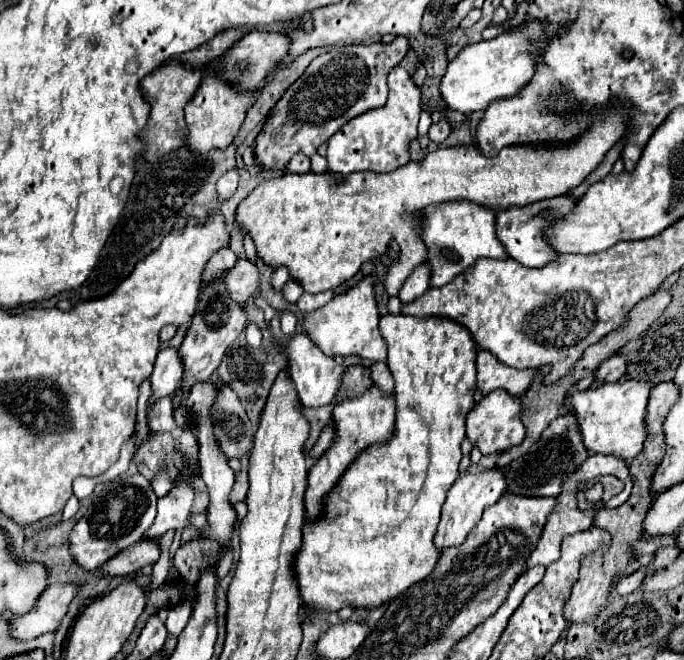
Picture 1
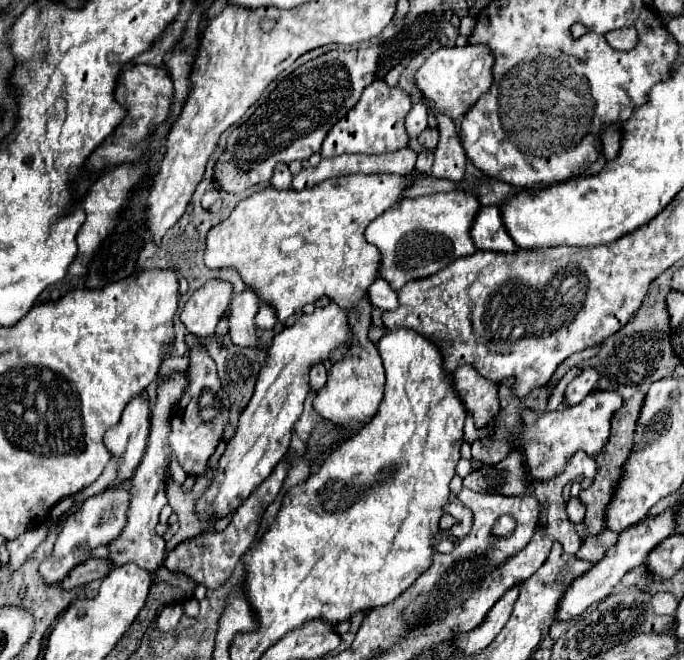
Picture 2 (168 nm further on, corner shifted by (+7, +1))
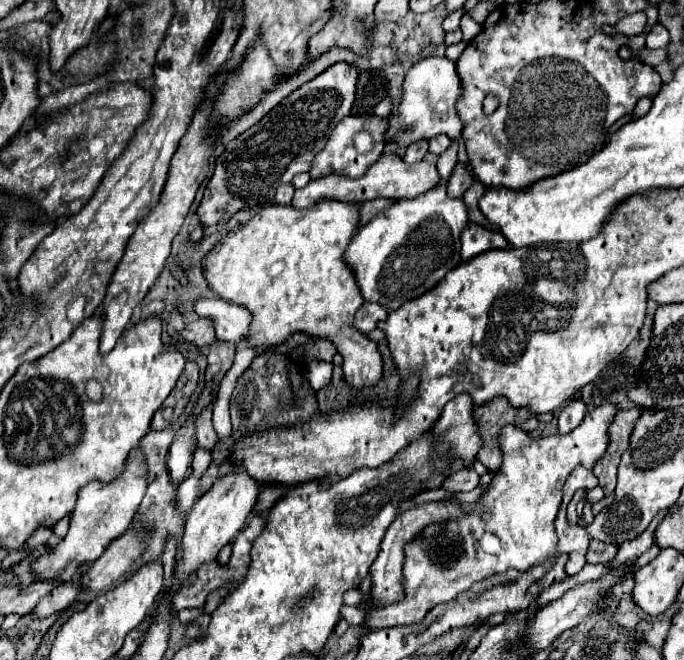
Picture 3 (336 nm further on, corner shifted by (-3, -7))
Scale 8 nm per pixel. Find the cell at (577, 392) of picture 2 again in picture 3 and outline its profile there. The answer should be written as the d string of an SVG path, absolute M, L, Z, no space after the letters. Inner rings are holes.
M580 399L570 401L558 417L558 431L570 433L572 429L576 429L580 425L580 419L584 419L584 415L586 415L586 405L580 403Z

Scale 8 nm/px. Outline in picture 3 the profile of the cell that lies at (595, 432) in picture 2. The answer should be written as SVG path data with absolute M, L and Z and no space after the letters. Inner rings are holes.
M604 403L592 411L586 413L582 423L570 431L568 435L552 435L544 439L530 439L528 433L520 431L514 425L504 427L498 433L498 447L502 451L502 465L494 473L490 485L482 493L482 497L464 509L464 515L460 519L446 519L438 523L426 525L420 535L416 535L410 543L404 545L404 599L388 603L388 605L374 605L372 597L364 595L360 587L352 587L344 593L344 605L352 605L358 609L364 609L364 621L360 629L360 637L364 637L368 631L382 629L382 627L396 627L396 625L412 625L420 623L424 619L426 611L430 611L436 603L452 601L458 593L468 591L476 581L486 579L494 573L504 573L506 569L518 569L526 571L526 567L532 567L536 563L544 563L550 553L556 549L556 531L554 531L554 519L558 513L558 507L562 503L562 487L566 477L576 465L584 465L588 469L594 467L594 463L604 455L604 447L608 443L608 423L612 423L612 415L616 413L616 407L612 403Z

